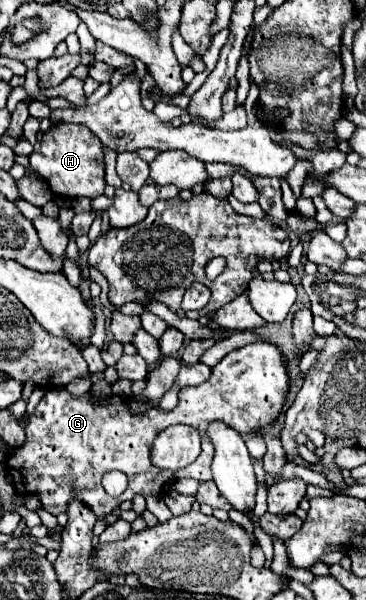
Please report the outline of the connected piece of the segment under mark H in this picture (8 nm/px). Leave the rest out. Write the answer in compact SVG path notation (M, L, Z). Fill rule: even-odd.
M51 125L49 131L45 131L43 141L39 149L29 157L31 167L49 183L51 191L55 195L63 195L69 199L75 197L99 197L105 193L105 165L103 165L103 143L83 125Z

